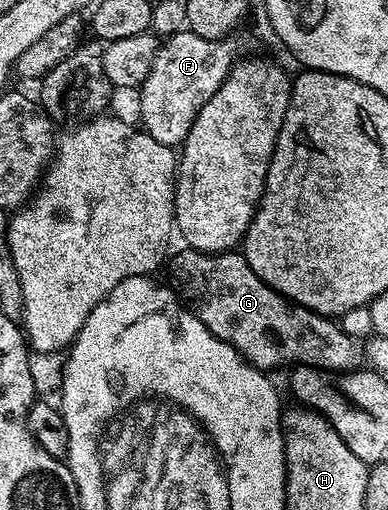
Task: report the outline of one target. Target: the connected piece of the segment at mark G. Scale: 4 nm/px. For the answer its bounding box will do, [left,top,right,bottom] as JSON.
[169,250,365,373]

